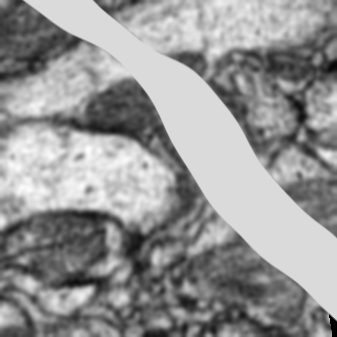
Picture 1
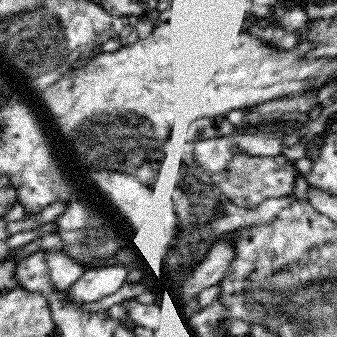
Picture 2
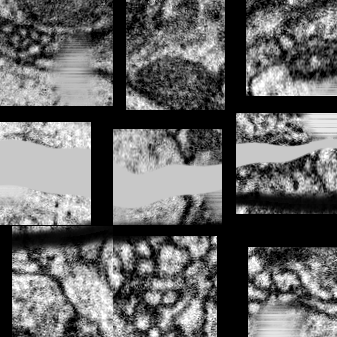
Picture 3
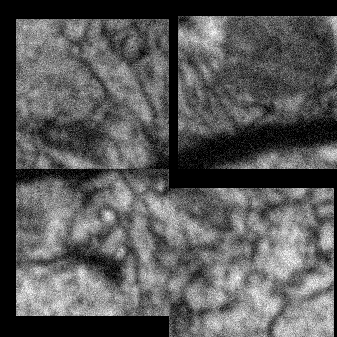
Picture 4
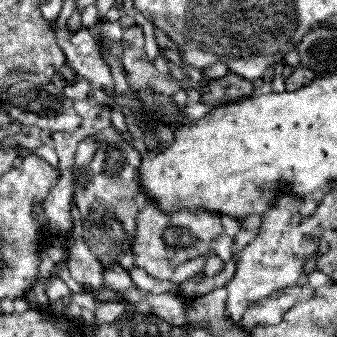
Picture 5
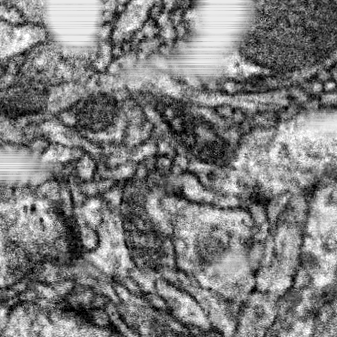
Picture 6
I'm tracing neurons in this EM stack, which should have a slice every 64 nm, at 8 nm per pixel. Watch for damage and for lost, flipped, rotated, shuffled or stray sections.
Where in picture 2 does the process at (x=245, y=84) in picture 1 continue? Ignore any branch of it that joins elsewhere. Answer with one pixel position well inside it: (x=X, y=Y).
(x=263, y=133)

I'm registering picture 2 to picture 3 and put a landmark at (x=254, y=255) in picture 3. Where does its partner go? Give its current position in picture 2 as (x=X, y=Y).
(x=225, y=296)

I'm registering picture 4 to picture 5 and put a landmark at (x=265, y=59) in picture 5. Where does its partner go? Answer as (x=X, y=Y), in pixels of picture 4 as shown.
(x=302, y=97)

